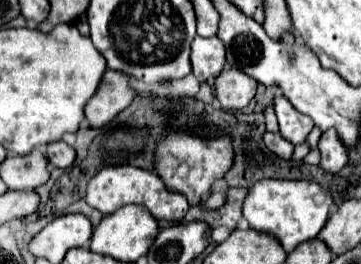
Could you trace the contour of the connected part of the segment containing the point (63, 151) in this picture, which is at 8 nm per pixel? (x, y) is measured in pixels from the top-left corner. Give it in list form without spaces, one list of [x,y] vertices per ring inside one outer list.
[[[55,142],[47,146],[47,158],[55,168],[69,168],[75,162],[77,152],[73,146],[65,142]]]

